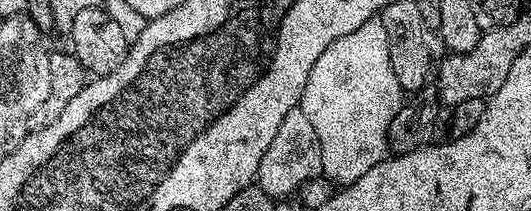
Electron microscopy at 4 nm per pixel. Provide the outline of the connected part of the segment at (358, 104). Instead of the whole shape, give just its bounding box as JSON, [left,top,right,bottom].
[299,19,402,186]

